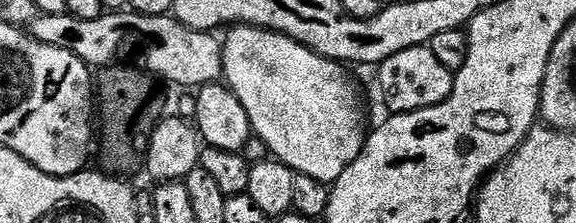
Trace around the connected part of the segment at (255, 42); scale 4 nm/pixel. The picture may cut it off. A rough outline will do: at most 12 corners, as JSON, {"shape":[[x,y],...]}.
{"shape":[[237,24],[224,76],[253,134],[331,186],[364,150],[345,66]]}

